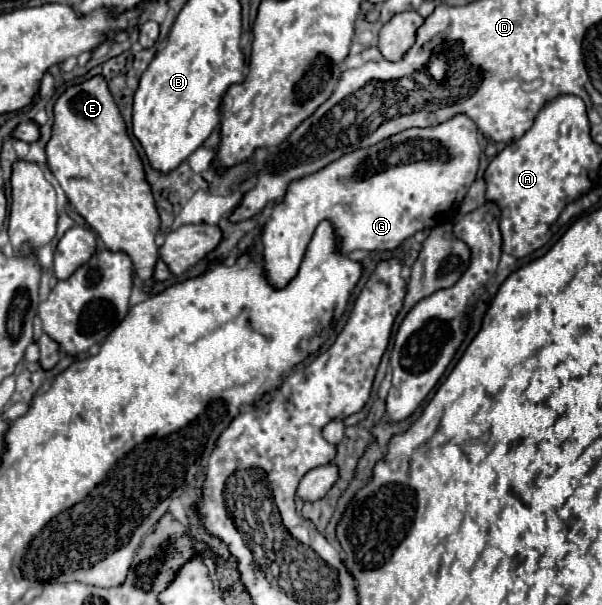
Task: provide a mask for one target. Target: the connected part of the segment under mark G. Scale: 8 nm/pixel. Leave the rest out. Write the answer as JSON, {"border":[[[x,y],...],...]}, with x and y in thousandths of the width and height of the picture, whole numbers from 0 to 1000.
{"border":[[[762,187],[729,207],[686,210],[650,223],[610,246],[583,250],[566,263],[547,269],[533,283],[487,299],[473,319],[473,329],[453,342],[450,362],[437,375],[437,425],[447,468],[453,468],[457,474],[473,474],[473,468],[480,468],[487,455],[493,455],[507,408],[527,369],[537,362],[547,362],[553,369],[560,392],[566,395],[566,415],[573,418],[593,412],[650,415],[659,412],[689,382],[726,375],[729,362],[733,369],[749,365],[762,349],[772,316],[789,299],[796,256],[799,243],[792,233],[792,210],[776,190]]]}

